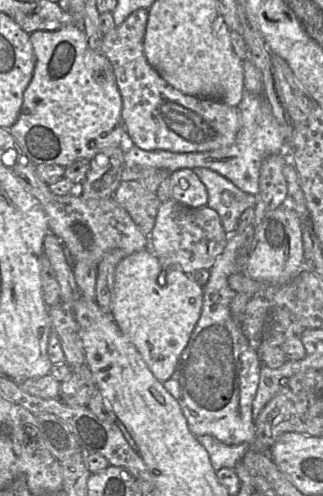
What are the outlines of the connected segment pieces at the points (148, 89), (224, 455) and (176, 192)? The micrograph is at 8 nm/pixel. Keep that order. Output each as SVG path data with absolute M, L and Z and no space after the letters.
M148 9L130 14L119 26L104 35L101 51L111 62L122 97L122 120L127 140L146 151L166 150L176 153L213 151L231 145L240 128L237 106L230 106L218 99L201 98L182 93L167 83L149 64L144 54L144 36Z
M212 435L197 436L199 443L209 454L210 462L215 471L221 468L233 468L249 449L249 444L243 442L236 445L226 445Z
M180 169L170 174L170 196L189 208L207 206L208 193L192 169Z

